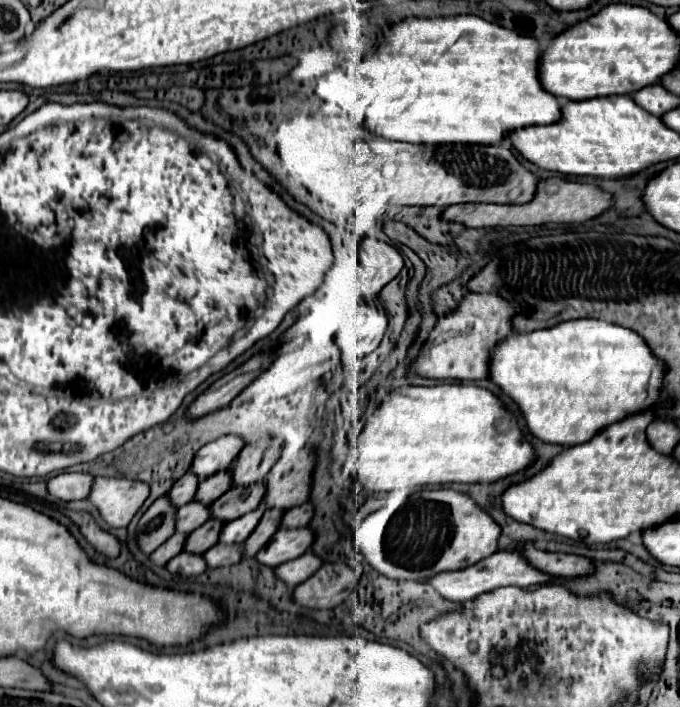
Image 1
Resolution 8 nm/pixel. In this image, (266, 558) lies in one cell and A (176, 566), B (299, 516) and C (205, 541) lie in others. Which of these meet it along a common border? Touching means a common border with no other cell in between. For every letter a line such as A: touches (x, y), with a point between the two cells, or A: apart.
A: apart
B: touches (293, 528)
C: apart

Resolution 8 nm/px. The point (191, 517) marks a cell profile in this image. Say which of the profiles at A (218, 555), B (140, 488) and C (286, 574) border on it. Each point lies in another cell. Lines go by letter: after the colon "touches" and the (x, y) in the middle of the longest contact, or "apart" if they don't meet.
A: apart
B: apart
C: apart

